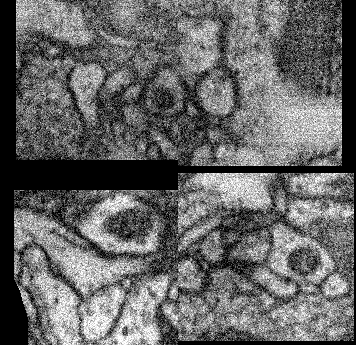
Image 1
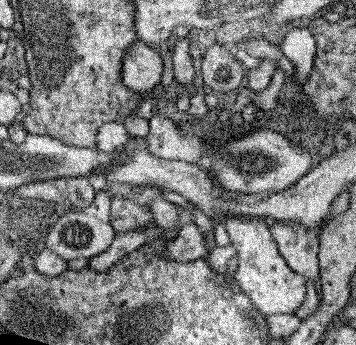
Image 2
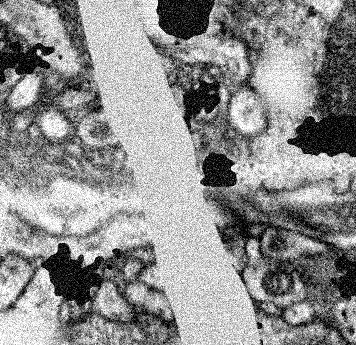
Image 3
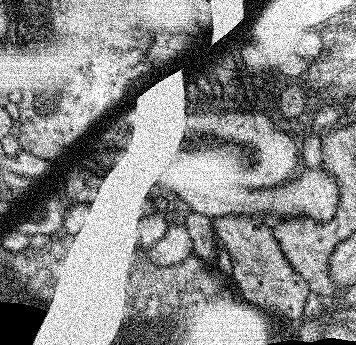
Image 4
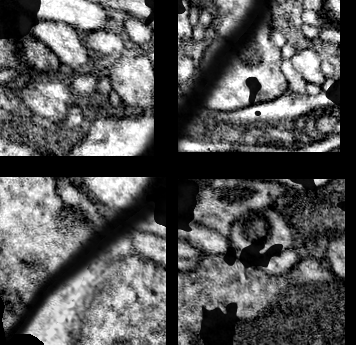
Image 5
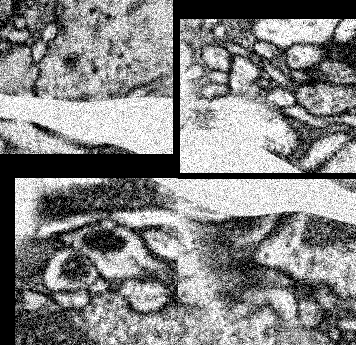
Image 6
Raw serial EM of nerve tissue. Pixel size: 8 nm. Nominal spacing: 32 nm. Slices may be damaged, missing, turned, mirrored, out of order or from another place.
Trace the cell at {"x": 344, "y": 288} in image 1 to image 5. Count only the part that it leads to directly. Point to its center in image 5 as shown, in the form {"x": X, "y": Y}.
{"x": 278, "y": 264}

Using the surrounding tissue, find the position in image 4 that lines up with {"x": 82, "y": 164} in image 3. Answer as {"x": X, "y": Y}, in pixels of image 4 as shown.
{"x": 241, "y": 99}

